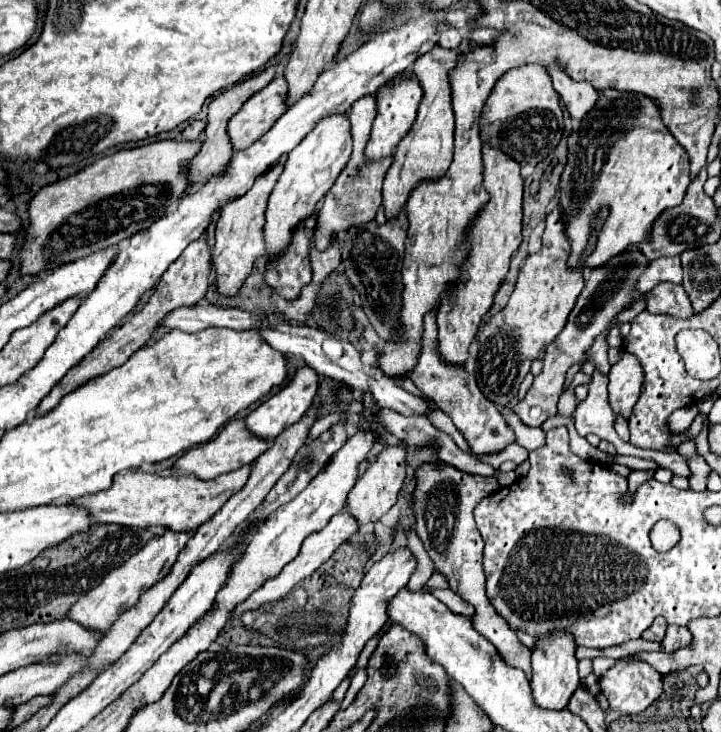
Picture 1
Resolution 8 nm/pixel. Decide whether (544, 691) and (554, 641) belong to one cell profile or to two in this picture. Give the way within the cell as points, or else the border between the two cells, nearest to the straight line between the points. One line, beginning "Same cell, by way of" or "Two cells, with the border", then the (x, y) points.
Same cell, by way of (549, 667)

